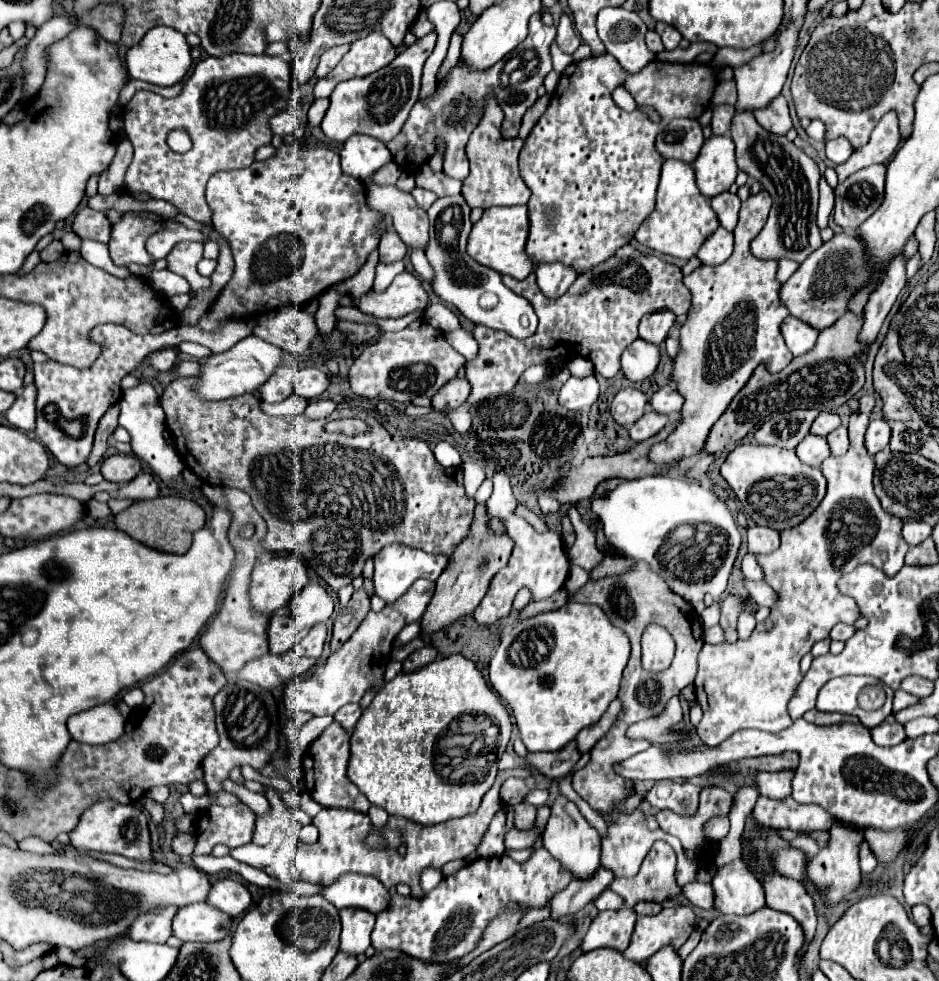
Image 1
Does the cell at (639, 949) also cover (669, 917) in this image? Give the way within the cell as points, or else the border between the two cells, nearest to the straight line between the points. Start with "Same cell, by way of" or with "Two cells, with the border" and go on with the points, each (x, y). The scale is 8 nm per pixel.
Same cell, by way of (660, 932)

